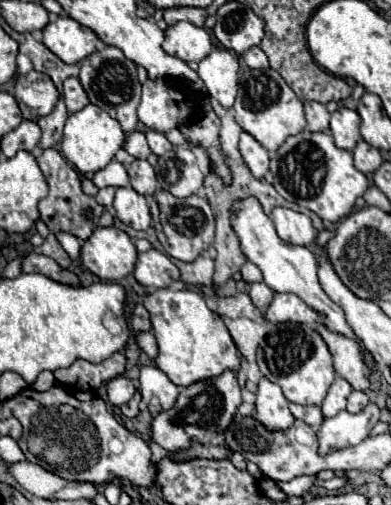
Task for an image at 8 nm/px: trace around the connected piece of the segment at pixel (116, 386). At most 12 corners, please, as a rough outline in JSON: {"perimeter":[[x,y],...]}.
{"perimeter":[[126,376],[106,384],[108,400],[114,406],[130,402],[136,384]]}

